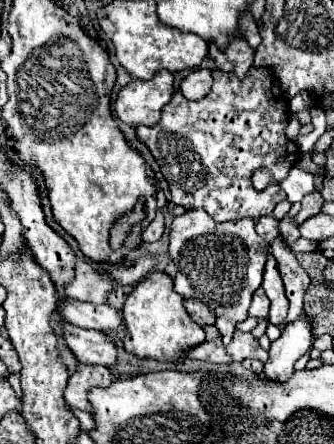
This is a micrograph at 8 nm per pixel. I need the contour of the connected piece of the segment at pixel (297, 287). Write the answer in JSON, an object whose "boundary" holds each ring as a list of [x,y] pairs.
{"boundary":[[[280,237],[272,243],[272,255],[278,261],[278,269],[280,269],[280,275],[284,281],[284,289],[286,289],[286,297],[290,301],[288,315],[286,315],[284,323],[280,325],[280,329],[284,329],[288,323],[302,317],[302,299],[304,299],[304,293],[310,285],[310,279],[308,279],[308,273],[296,261],[294,253],[282,243]]]}

